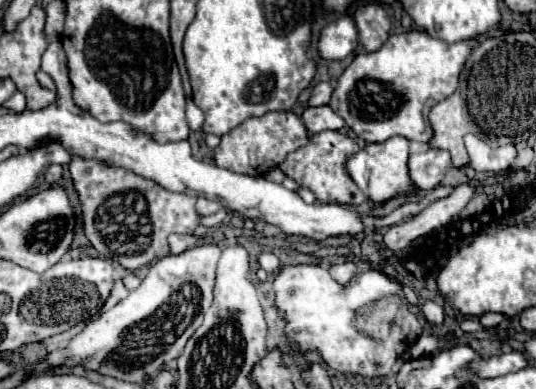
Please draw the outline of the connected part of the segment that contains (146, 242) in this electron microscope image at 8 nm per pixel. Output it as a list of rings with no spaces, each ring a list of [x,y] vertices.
[[[73,156],[69,176],[81,202],[83,232],[97,252],[127,270],[137,270],[169,254],[167,236],[173,232],[193,234],[199,224],[195,196],[169,192],[153,180],[141,178],[125,168],[103,166],[97,160]]]

